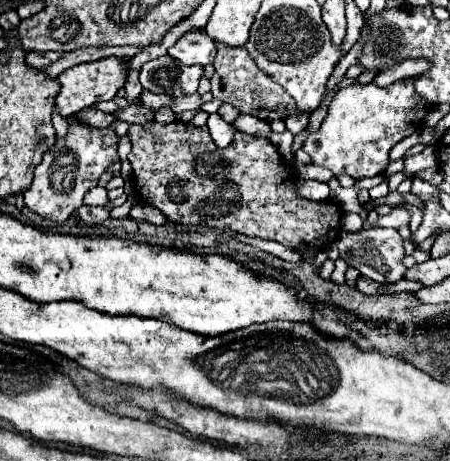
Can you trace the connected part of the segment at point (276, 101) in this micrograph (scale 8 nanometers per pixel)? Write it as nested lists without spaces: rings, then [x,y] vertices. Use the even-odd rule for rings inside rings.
[[[216,41],[217,55],[213,65],[215,68],[212,81],[212,95],[216,99],[222,99],[224,103],[230,103],[240,113],[250,113],[262,121],[274,121],[274,119],[286,119],[290,115],[300,113],[294,107],[294,101],[282,87],[278,87],[264,71],[258,71],[254,67],[254,61],[250,59],[248,51],[244,47],[226,47],[224,43]]]

